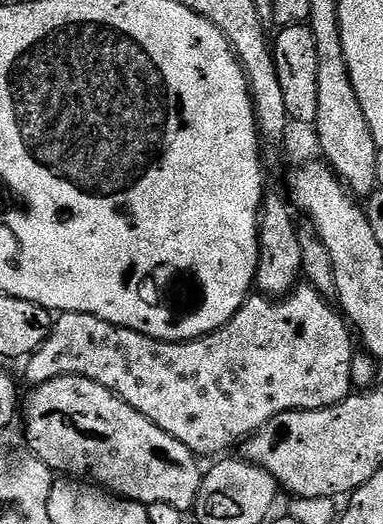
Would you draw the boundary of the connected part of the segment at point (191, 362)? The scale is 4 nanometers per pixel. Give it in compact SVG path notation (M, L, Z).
M300 284L291 294L279 300L273 300L267 296L249 296L242 304L242 308L238 308L238 312L226 325L215 330L213 334L203 334L200 338L193 338L190 342L159 342L157 338L147 338L145 334L115 326L89 314L60 314L52 323L50 336L33 354L28 355L23 366L25 365L25 376L33 385L40 385L55 378L74 376L75 374L94 380L98 384L110 388L110 392L114 392L122 400L126 400L126 404L130 404L130 408L142 412L142 416L146 416L146 420L158 424L158 428L162 428L162 432L166 432L170 436L174 436L174 440L186 444L186 448L190 448L193 454L197 456L203 456L203 454L224 456L227 455L224 453L231 446L239 447L245 440L258 433L267 422L274 420L274 416L285 414L291 410L321 410L327 406L336 406L353 393L354 387L350 376L354 357L352 338L354 342L353 331L350 329L349 323L342 317L341 311L329 299L323 298L310 284Z

